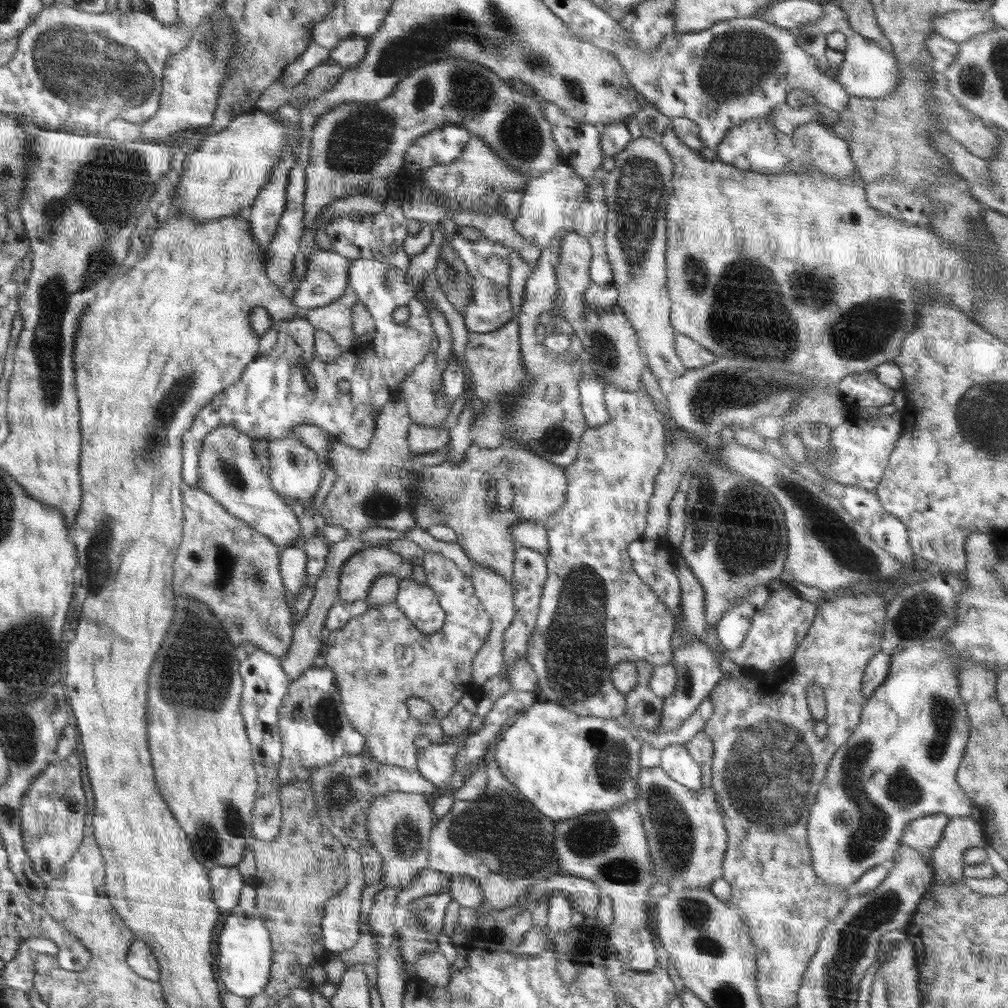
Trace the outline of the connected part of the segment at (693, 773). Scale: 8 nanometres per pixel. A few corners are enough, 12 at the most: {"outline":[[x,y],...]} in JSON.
{"outline":[[684,743],[661,750],[660,767],[690,790],[703,788],[701,768]]}

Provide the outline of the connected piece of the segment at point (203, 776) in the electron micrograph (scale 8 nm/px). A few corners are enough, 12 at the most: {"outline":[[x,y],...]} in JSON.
{"outline":[[175,595],[152,663],[161,797],[209,871],[252,837],[235,648]]}

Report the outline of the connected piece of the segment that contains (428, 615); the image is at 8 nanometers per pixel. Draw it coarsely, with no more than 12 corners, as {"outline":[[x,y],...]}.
{"outline":[[399,582],[395,602],[423,635],[445,612],[427,583]]}

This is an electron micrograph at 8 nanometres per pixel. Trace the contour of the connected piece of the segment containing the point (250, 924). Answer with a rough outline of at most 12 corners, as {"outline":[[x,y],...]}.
{"outline":[[245,883],[218,938],[218,978],[250,998],[268,983],[272,946]]}

